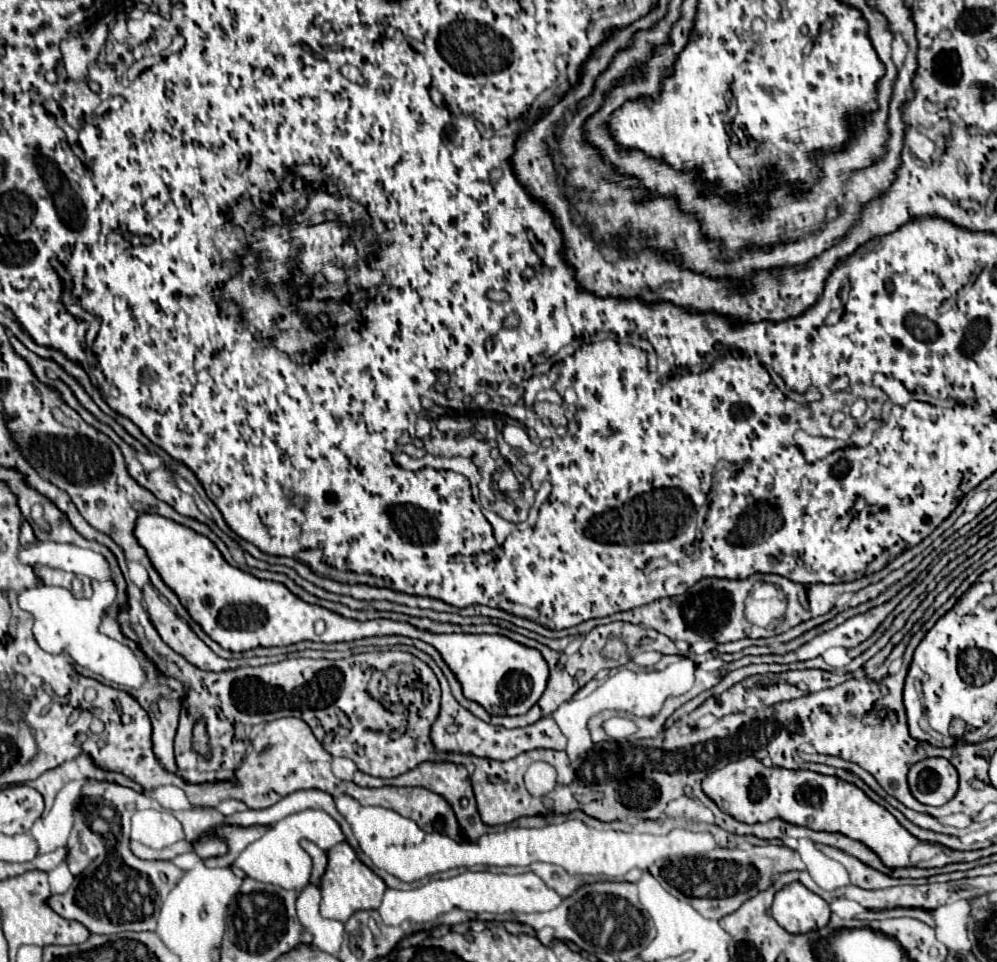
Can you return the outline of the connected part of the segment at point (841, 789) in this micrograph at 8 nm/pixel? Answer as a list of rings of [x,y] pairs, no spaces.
[[[747,757],[707,775],[703,779],[703,791],[721,811],[733,815],[741,823],[783,819],[793,825],[827,833],[843,833],[845,837],[863,841],[863,845],[867,845],[889,869],[909,867],[909,853],[919,843],[919,839],[901,827],[885,807],[871,801],[857,785],[831,775],[765,767],[759,759]]]

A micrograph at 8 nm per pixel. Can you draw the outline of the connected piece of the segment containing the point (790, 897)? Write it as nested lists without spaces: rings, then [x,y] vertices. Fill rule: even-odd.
[[[791,883],[783,887],[771,905],[773,919],[787,929],[791,935],[803,935],[827,927],[831,909],[815,893],[811,893],[801,883]]]

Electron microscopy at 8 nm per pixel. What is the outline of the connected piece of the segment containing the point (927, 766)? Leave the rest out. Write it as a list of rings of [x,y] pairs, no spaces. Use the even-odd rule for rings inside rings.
[[[923,759],[909,769],[909,787],[919,803],[945,805],[957,793],[957,771],[947,759]]]

